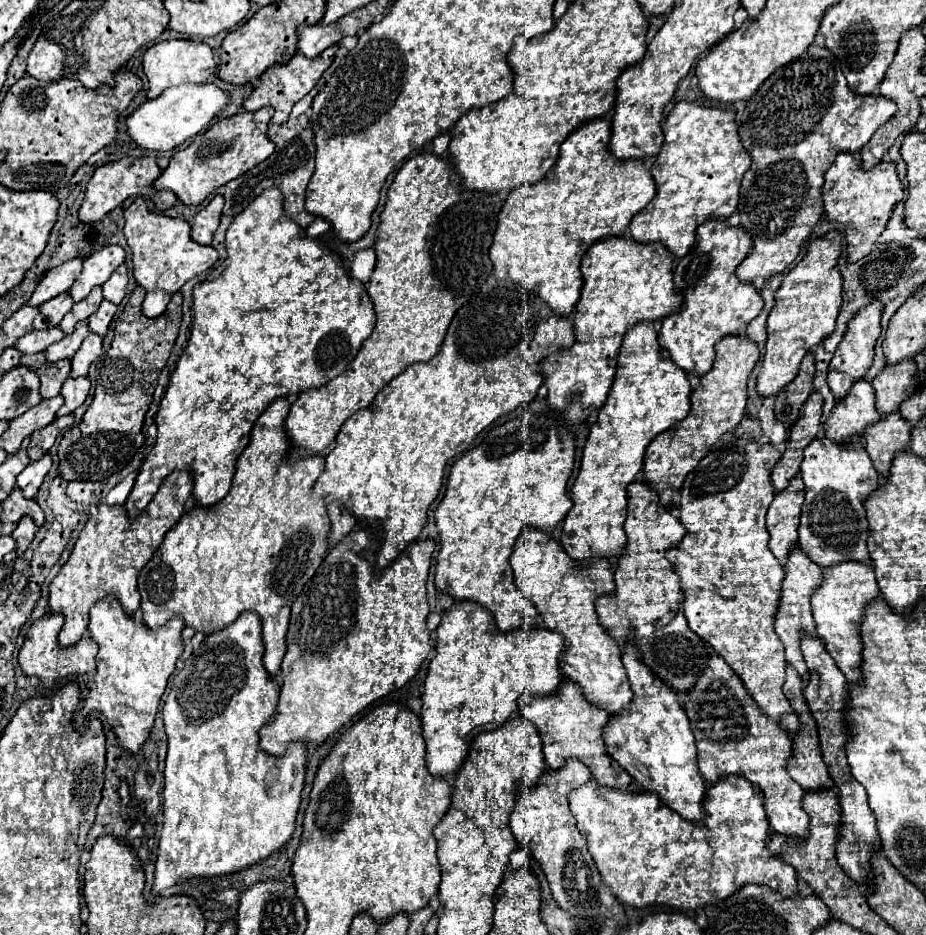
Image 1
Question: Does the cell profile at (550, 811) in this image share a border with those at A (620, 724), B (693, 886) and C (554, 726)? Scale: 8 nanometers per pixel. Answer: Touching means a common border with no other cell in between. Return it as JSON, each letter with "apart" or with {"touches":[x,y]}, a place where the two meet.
{"A":"apart","B":{"touches":[579,831]},"C":{"touches":[580,761]}}

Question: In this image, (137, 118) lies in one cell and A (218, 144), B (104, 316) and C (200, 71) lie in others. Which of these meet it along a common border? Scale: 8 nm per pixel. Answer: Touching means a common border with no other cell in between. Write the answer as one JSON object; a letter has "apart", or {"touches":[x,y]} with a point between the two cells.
{"A":{"touches":[205,129]},"B":"apart","C":{"touches":[179,84]}}

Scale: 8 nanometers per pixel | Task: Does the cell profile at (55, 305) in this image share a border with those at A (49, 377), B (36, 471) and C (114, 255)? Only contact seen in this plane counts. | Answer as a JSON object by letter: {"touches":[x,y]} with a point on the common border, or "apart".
{"A":"apart","B":"apart","C":{"touches":[71,297]}}

